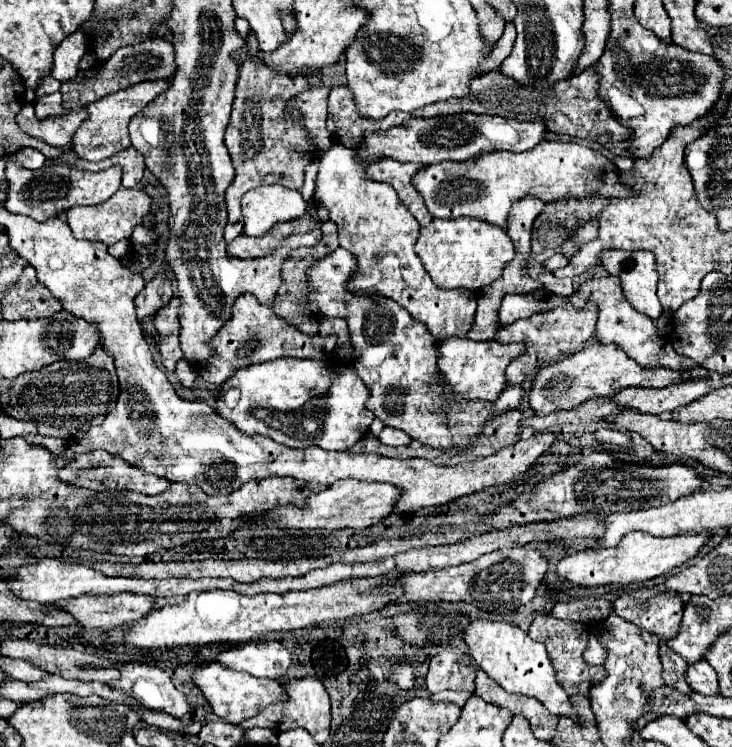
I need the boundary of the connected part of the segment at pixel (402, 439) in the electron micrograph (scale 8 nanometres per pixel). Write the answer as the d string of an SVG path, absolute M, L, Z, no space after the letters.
M385 428L381 434L379 434L379 440L387 446L403 446L403 444L409 444L413 438L409 434L405 434L403 430L397 430L397 428Z

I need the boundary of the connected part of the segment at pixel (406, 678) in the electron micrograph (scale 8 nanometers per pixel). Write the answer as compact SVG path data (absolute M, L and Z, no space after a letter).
M401 666L401 668L397 668L395 674L391 676L391 680L393 680L399 688L403 688L403 690L409 690L409 688L415 686L415 680L413 680L413 678L415 678L415 676L413 676L413 668L411 668L411 666Z

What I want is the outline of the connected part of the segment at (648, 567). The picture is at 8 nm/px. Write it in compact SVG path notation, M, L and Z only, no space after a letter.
M631 532L623 536L621 544L603 552L575 552L557 562L559 580L569 580L571 586L629 586L643 584L651 578L671 572L685 560L693 558L707 542L711 532L685 532L671 538L655 538L643 532Z

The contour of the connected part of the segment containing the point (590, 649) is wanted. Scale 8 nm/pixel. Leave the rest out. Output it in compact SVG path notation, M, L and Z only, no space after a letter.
M591 634L589 646L585 650L585 660L591 662L591 664L603 664L603 660L605 660L605 650L601 648L601 644L599 644L595 634Z

